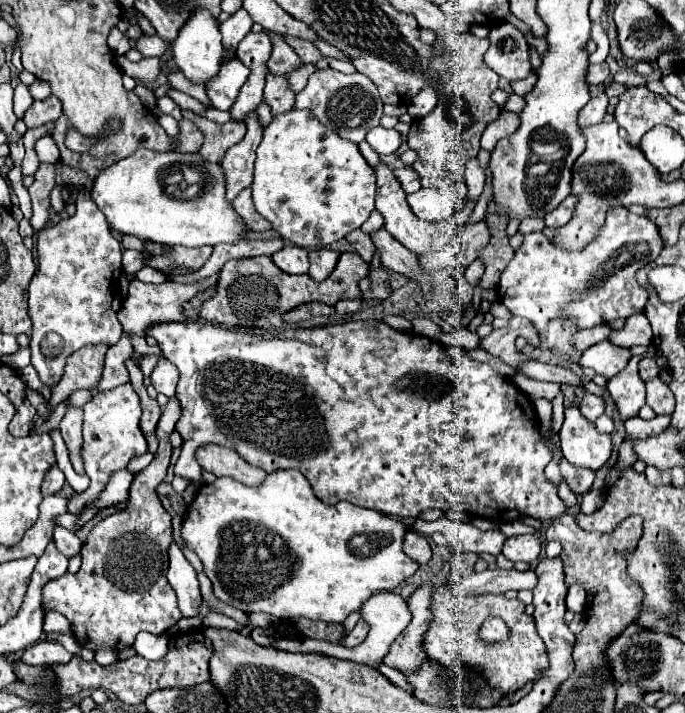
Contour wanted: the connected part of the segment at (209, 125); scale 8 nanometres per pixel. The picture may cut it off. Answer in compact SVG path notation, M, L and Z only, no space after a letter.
M184 112L184 116L192 118L196 126L204 132L204 144L200 148L200 156L204 158L204 162L220 162L224 158L224 152L230 146L238 144L246 134L246 126L242 122L216 124L212 120L194 116L192 112Z

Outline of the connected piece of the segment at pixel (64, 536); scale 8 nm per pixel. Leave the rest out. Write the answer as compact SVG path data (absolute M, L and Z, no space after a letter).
M62 526L54 528L54 544L56 544L58 550L60 550L64 556L68 556L68 558L74 556L74 554L78 554L80 548L82 548L82 540L80 540L74 532L70 532L70 530L62 528Z

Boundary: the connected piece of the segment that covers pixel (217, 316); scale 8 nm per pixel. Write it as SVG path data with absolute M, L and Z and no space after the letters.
M344 252L330 274L330 278L322 282L314 282L308 274L292 276L278 266L274 266L270 256L258 258L242 258L230 260L224 264L218 282L214 286L216 294L200 306L198 318L222 328L254 328L254 330L270 330L270 328L284 328L284 314L296 306L308 302L324 302L334 306L338 300L344 298L362 298L362 290L358 282L370 274L370 266L356 254Z

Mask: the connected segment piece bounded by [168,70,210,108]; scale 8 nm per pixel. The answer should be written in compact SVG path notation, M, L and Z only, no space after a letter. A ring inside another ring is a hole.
M180 70L168 72L168 82L170 82L170 86L172 86L174 90L184 92L184 94L188 94L188 96L200 100L202 104L206 104L206 106L210 108L210 102L208 102L208 98L206 98L206 90L204 90L204 86L198 86L198 84L194 84L194 82L186 80L186 76L184 76Z

